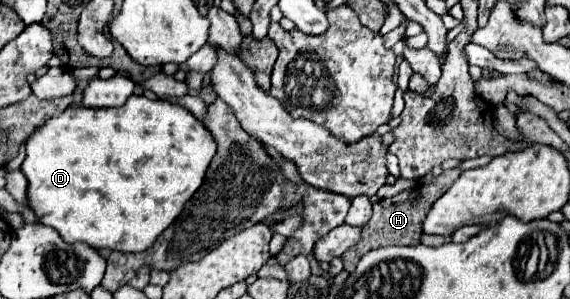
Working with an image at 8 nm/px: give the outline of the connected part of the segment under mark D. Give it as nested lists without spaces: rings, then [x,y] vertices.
[[[131,95],[125,101],[125,105],[121,105],[121,107],[101,107],[101,109],[69,107],[59,117],[49,119],[43,127],[39,127],[27,139],[27,157],[21,165],[21,169],[29,181],[29,189],[27,189],[29,207],[39,217],[39,223],[57,229],[59,235],[67,243],[85,243],[93,249],[111,249],[111,251],[133,253],[133,251],[149,249],[149,245],[153,245],[153,241],[179,217],[179,213],[185,207],[185,203],[189,201],[189,197],[193,197],[193,193],[201,187],[205,171],[207,171],[211,159],[215,157],[215,151],[217,151],[217,145],[213,141],[213,135],[209,133],[209,129],[205,129],[205,125],[199,119],[193,117],[191,111],[187,111],[185,107],[181,107],[177,103],[169,103],[165,99],[147,99],[145,95]]]

